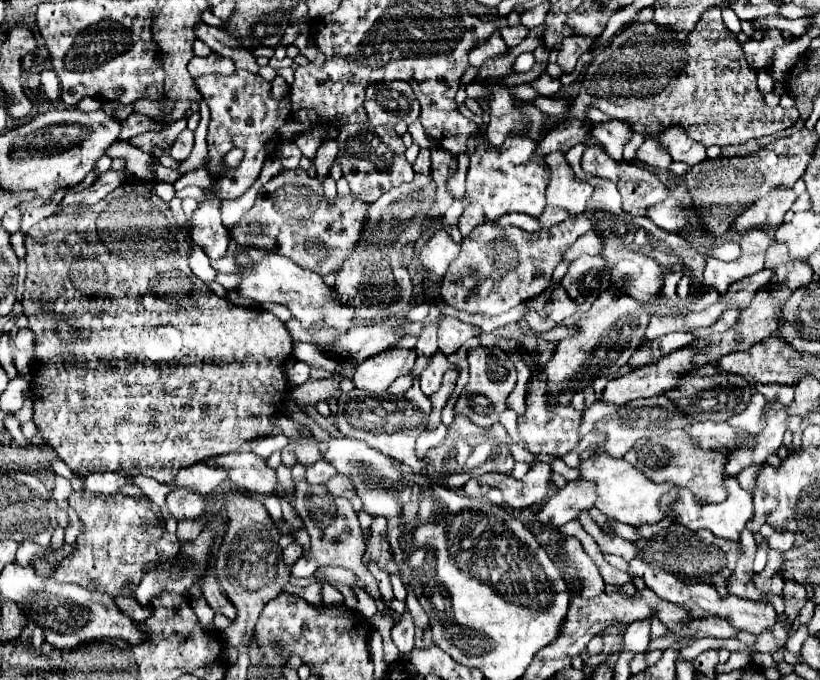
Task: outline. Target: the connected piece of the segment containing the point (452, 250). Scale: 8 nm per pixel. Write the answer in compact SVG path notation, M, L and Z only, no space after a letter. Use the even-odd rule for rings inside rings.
M441 230L433 238L429 238L425 246L419 250L419 262L431 274L431 278L441 280L449 264L457 258L457 254L459 254L459 244L455 244L451 236Z

